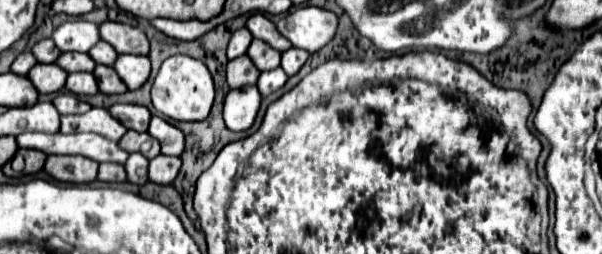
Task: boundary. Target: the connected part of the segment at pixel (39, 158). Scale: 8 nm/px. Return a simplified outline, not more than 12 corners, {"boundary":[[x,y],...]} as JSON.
{"boundary":[[18,149],[26,159],[26,175],[38,173],[46,155],[36,149]]}

